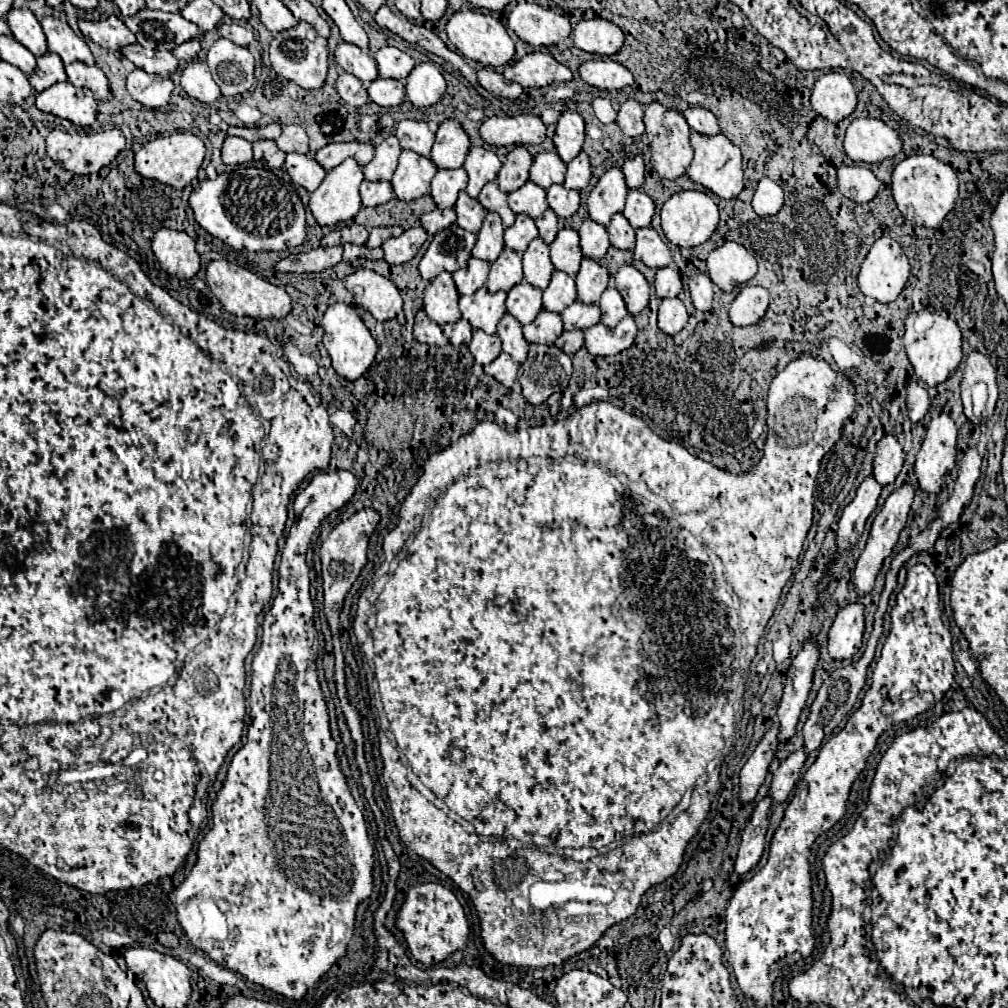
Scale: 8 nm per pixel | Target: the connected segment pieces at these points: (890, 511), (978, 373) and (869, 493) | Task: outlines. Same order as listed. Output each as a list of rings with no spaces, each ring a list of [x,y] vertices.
[[[902,484],[900,488],[896,488],[884,502],[882,510],[876,514],[874,522],[872,522],[872,528],[870,528],[870,536],[866,540],[866,546],[860,554],[860,558],[856,560],[856,568],[854,568],[854,590],[858,596],[866,596],[872,586],[874,586],[874,580],[876,580],[876,574],[880,572],[882,568],[882,562],[886,556],[892,554],[892,548],[900,536],[900,530],[904,528],[906,524],[906,518],[908,518],[908,512],[910,512],[910,504],[912,504],[912,498],[914,498],[914,488],[910,484]]]
[[[972,350],[966,358],[964,376],[960,382],[960,396],[964,404],[964,414],[974,424],[982,424],[984,420],[988,420],[990,412],[996,406],[996,372],[988,358],[976,350]]]
[[[868,476],[856,490],[854,500],[844,508],[840,520],[838,520],[838,532],[836,532],[836,542],[838,542],[838,552],[846,552],[856,544],[860,534],[864,532],[864,524],[868,516],[874,512],[878,496],[880,496],[882,486],[876,482],[876,478]]]

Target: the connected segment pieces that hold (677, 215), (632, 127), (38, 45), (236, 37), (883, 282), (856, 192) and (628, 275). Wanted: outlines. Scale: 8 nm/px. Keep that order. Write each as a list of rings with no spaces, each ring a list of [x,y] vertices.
[[[684,190],[670,196],[660,212],[664,236],[680,246],[692,248],[706,242],[718,226],[718,206],[704,192]]]
[[[628,100],[620,106],[618,110],[618,118],[616,118],[616,124],[620,126],[620,130],[626,134],[626,136],[632,136],[632,138],[638,138],[644,134],[644,122],[642,122],[642,106],[636,102],[636,100]]]
[[[12,8],[6,16],[6,22],[14,34],[14,38],[24,44],[34,56],[42,56],[48,52],[44,42],[44,30],[36,16],[24,8]]]
[[[224,22],[224,24],[220,24],[220,34],[222,34],[224,38],[228,38],[230,42],[238,44],[238,46],[250,46],[250,42],[254,40],[252,30],[244,28],[244,26],[238,24],[238,22],[230,22],[230,24]]]
[[[888,236],[878,238],[860,264],[858,288],[864,296],[888,304],[898,298],[910,276],[910,264],[900,244]]]
[[[842,166],[838,168],[836,178],[838,190],[858,204],[870,202],[880,188],[878,178],[864,166]]]
[[[622,266],[618,270],[618,274],[614,276],[614,282],[616,282],[616,290],[620,292],[620,296],[626,302],[628,314],[636,316],[638,312],[642,312],[648,306],[650,286],[648,286],[646,278],[634,266]]]

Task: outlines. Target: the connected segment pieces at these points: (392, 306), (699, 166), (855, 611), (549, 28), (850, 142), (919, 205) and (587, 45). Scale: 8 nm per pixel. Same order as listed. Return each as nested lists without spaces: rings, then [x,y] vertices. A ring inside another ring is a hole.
[[[356,270],[344,284],[352,292],[356,304],[368,310],[378,322],[392,320],[402,312],[402,296],[398,288],[374,270]]]
[[[698,132],[690,134],[690,144],[694,148],[694,160],[688,166],[688,176],[716,194],[718,198],[736,198],[744,188],[744,172],[742,172],[742,154],[740,148],[734,146],[724,134],[718,136],[702,136]]]
[[[848,604],[844,606],[830,630],[828,630],[828,656],[832,660],[850,660],[860,644],[864,634],[864,610],[862,604]]]
[[[520,2],[512,8],[506,26],[534,48],[552,46],[570,36],[570,22],[564,16],[528,2]]]
[[[854,118],[846,128],[844,152],[854,162],[882,162],[902,152],[898,134],[878,118]]]
[[[908,156],[892,170],[892,196],[904,218],[924,228],[938,228],[954,207],[954,196],[958,196],[958,178],[950,166],[934,156]]]
[[[592,18],[578,22],[578,26],[572,30],[572,40],[574,46],[584,52],[612,56],[622,48],[624,34],[616,24],[602,18]]]

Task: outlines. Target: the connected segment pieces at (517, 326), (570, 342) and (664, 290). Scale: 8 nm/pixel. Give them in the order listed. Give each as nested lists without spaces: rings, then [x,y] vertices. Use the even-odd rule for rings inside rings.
[[[506,314],[498,322],[498,332],[496,334],[502,340],[502,352],[510,354],[516,364],[522,364],[526,354],[528,354],[528,342],[522,336],[522,324],[514,316]]]
[[[572,330],[572,332],[562,332],[562,336],[554,342],[556,348],[564,350],[564,354],[572,356],[574,352],[578,352],[584,344],[584,332],[582,330]]]
[[[666,266],[666,268],[660,268],[656,270],[656,296],[658,298],[676,298],[682,294],[682,282],[680,282],[680,274]]]

